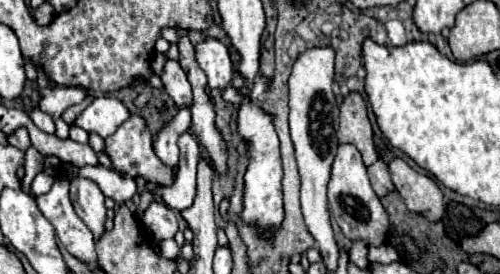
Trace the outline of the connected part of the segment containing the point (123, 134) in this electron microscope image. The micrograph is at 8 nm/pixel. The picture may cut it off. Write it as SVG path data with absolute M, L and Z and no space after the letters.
M132 115L126 123L122 123L118 127L118 131L114 135L110 135L106 139L106 153L112 161L112 169L126 179L142 177L144 181L150 181L150 183L156 183L162 187L170 187L174 183L174 169L166 167L166 163L162 163L156 157L154 147L152 147L152 133L142 115Z

